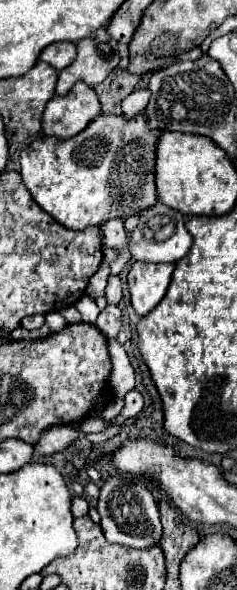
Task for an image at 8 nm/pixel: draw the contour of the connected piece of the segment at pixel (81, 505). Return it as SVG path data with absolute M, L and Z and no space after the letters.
M73 496L73 500L71 500L71 514L73 514L73 518L85 516L85 514L87 514L87 510L89 510L87 500L85 500L85 498L81 498L81 496Z

